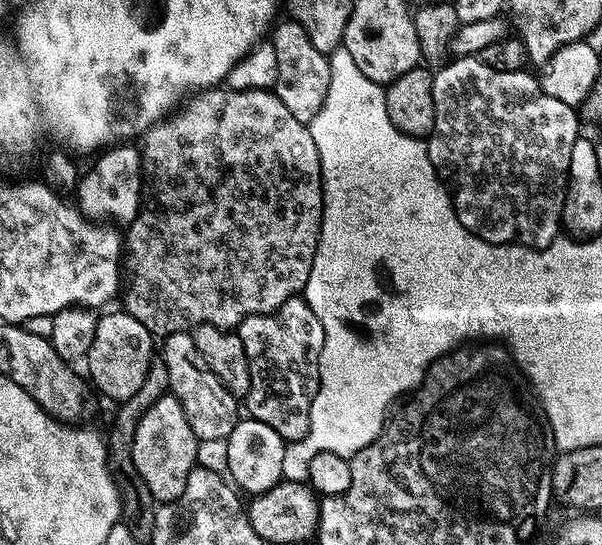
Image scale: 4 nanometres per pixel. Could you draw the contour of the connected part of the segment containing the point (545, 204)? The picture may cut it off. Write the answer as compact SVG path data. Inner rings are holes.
M477 56L449 60L441 71L433 74L433 99L435 110L439 110L439 136L427 145L431 164L436 169L445 166L445 170L455 174L457 186L451 191L451 197L463 228L500 246L516 244L540 248L554 242L563 230L561 213L565 207L565 189L569 186L571 148L575 148L575 140L579 136L579 114L574 107L563 104L563 100L547 96L540 81L525 73L524 69L495 72L495 68L487 68L487 64L483 64ZM461 104L463 114L457 114Z

